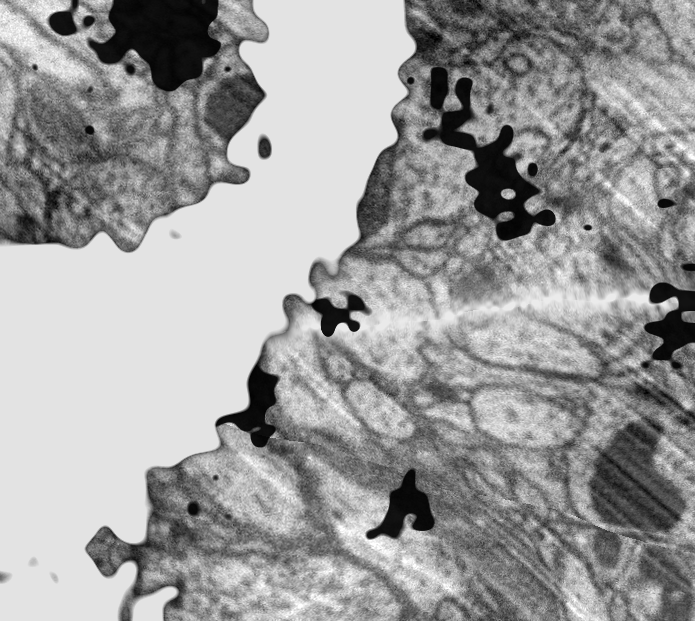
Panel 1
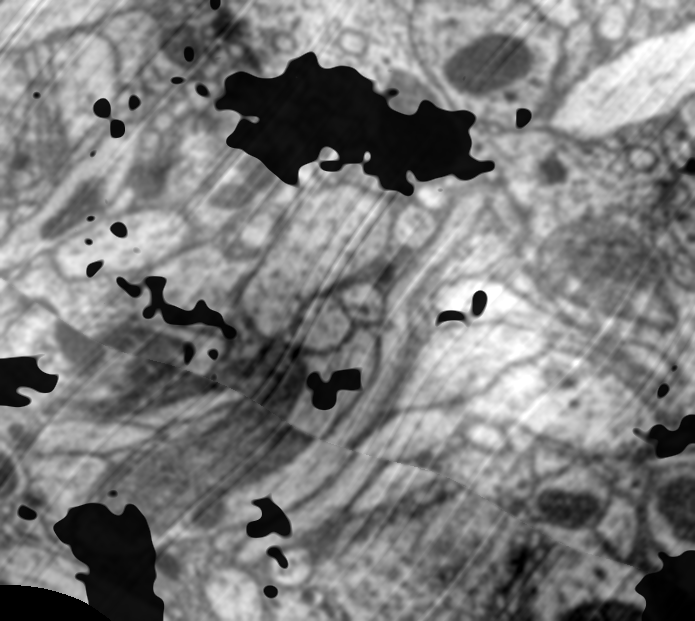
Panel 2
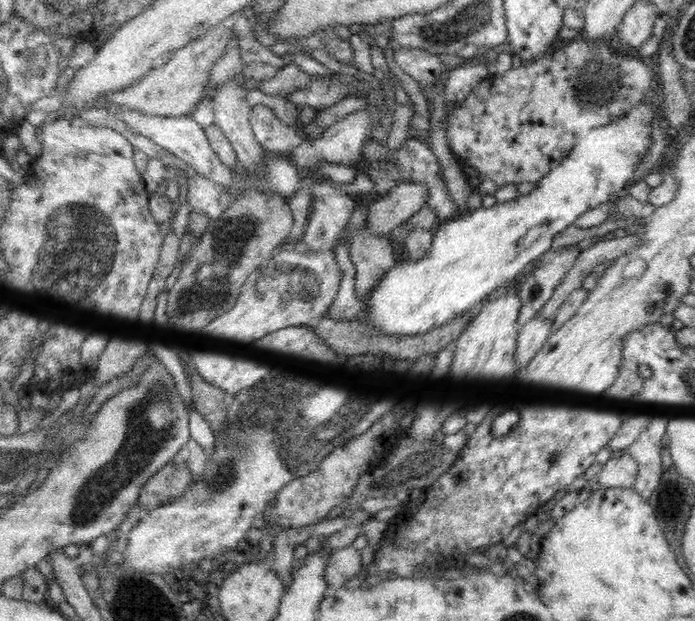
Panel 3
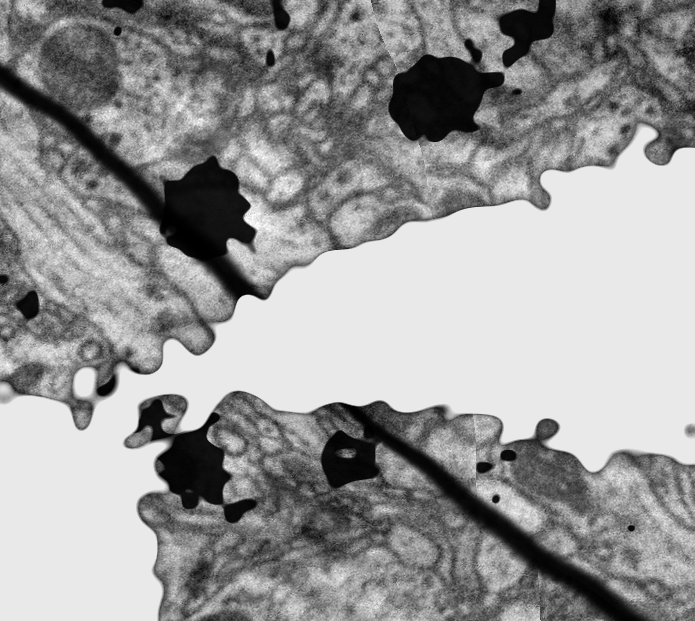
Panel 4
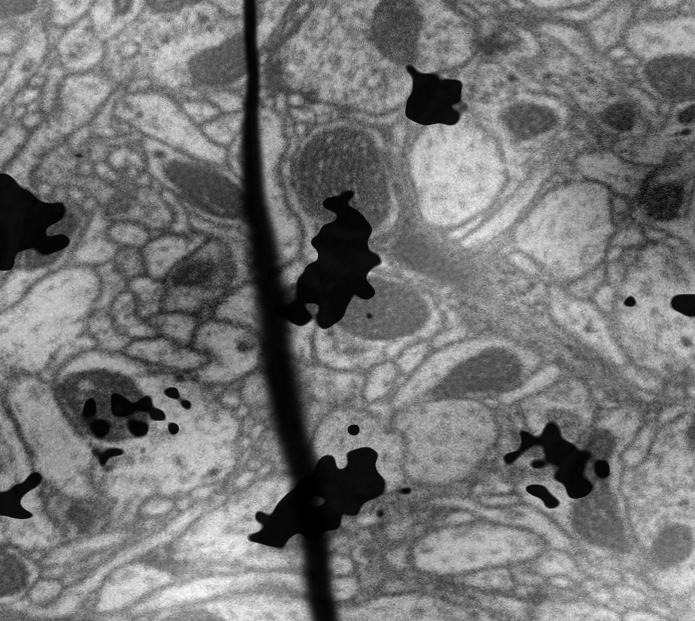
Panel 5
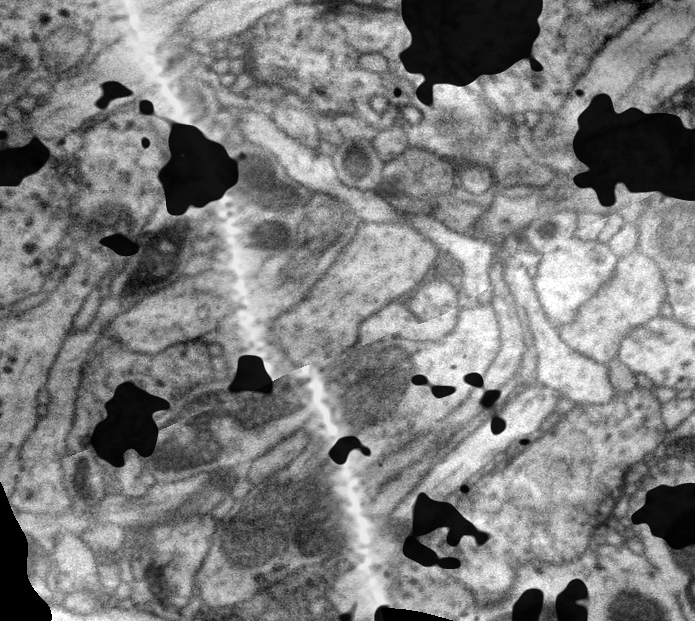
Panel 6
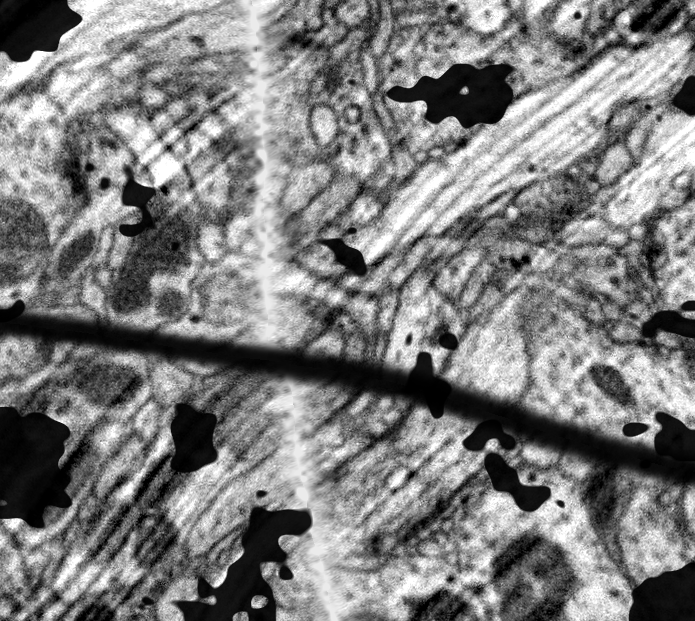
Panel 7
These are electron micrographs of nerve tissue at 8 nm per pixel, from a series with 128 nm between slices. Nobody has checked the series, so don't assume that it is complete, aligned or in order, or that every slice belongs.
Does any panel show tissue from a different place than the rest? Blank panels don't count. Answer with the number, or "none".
5

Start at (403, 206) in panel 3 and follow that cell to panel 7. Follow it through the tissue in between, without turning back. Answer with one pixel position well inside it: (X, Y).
(307, 183)

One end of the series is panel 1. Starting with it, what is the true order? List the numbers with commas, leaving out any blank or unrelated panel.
1, 2, 6, 7, 3, 4

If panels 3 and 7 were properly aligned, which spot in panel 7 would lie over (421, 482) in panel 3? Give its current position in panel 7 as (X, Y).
(356, 449)

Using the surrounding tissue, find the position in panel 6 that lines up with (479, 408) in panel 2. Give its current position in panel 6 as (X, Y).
(599, 378)

